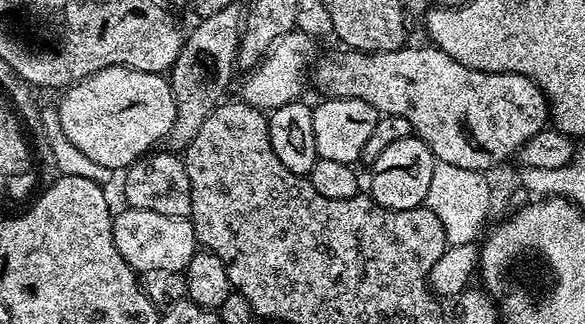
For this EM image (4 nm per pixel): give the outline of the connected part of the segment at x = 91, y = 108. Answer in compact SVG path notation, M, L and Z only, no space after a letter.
M115 64L82 78L77 84L71 84L63 89L61 96L64 97L61 98L60 104L58 103L58 115L62 134L78 150L82 150L82 154L86 154L90 162L113 170L127 169L135 160L153 151L159 145L156 143L159 140L161 143L167 137L170 126L174 126L176 103L172 86L158 72L143 72Z

